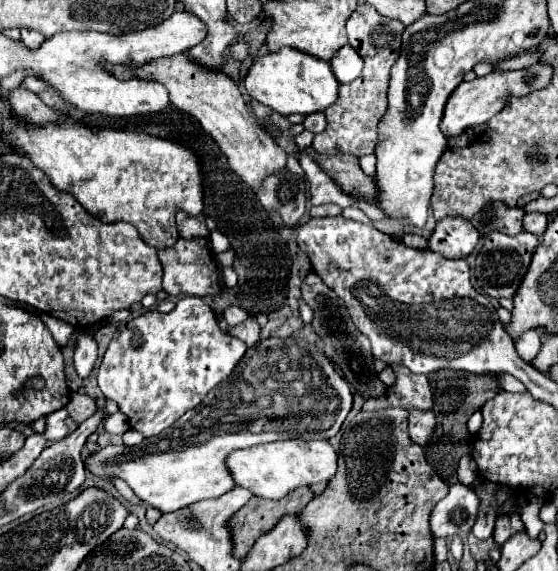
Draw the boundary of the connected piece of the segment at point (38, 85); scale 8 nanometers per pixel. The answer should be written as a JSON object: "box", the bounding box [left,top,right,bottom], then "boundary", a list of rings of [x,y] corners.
{"box":[22,77,52,93],"boundary":[[[26,77],[24,83],[22,83],[22,87],[30,89],[30,91],[36,91],[36,93],[44,93],[44,91],[52,89],[48,83],[44,83],[42,79],[36,79],[36,77]]]}

